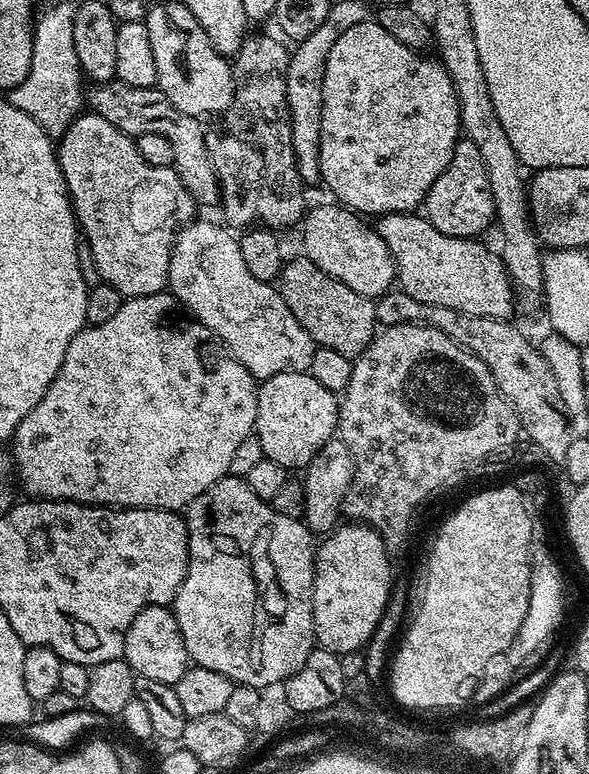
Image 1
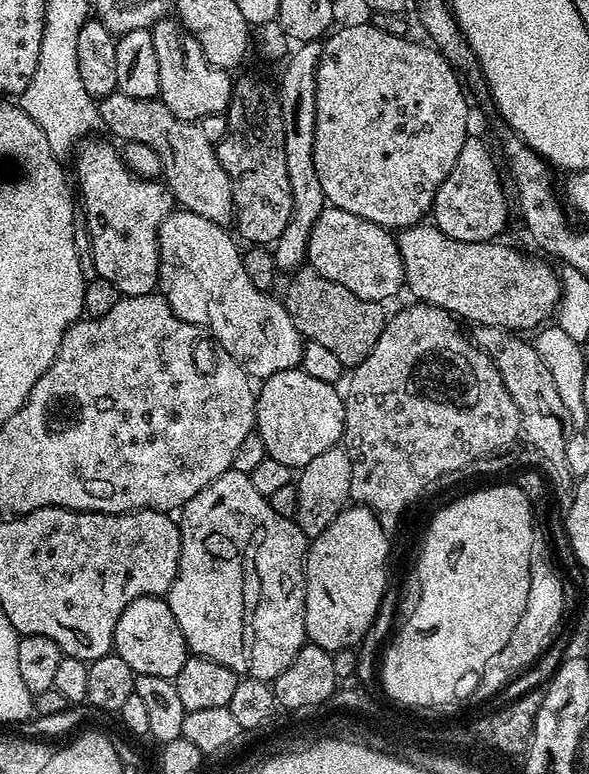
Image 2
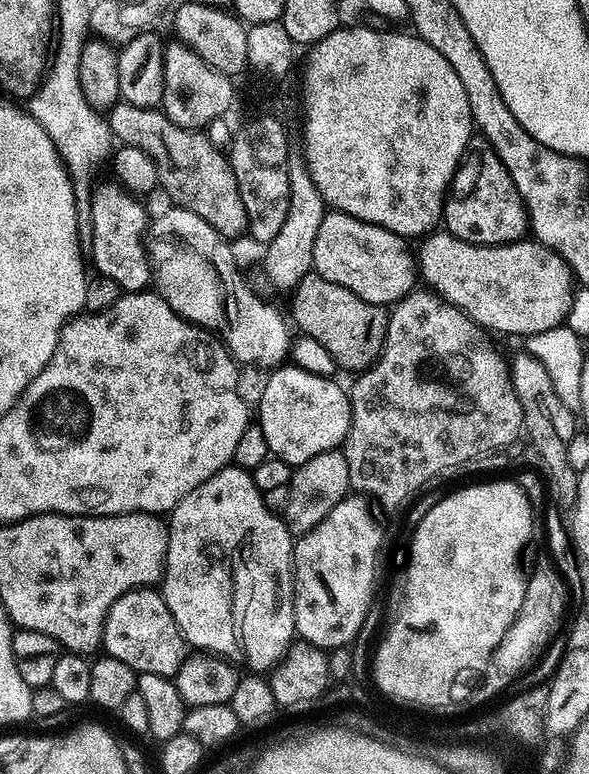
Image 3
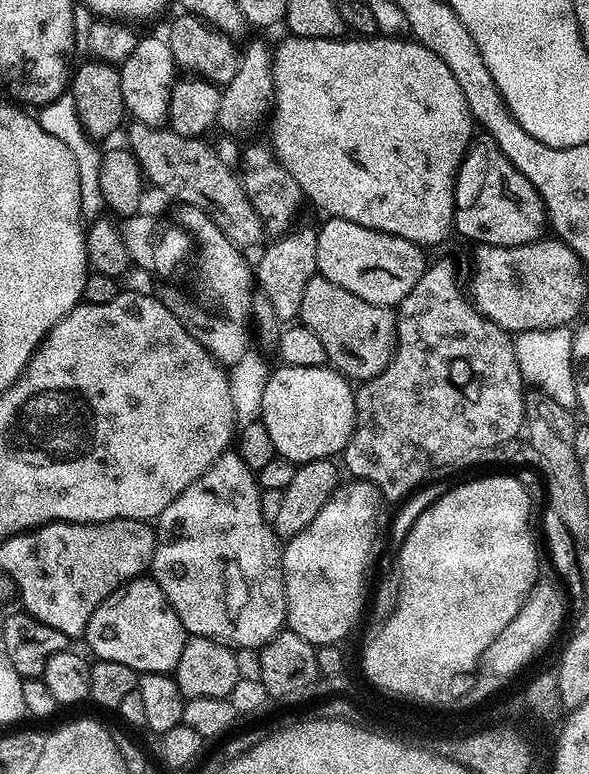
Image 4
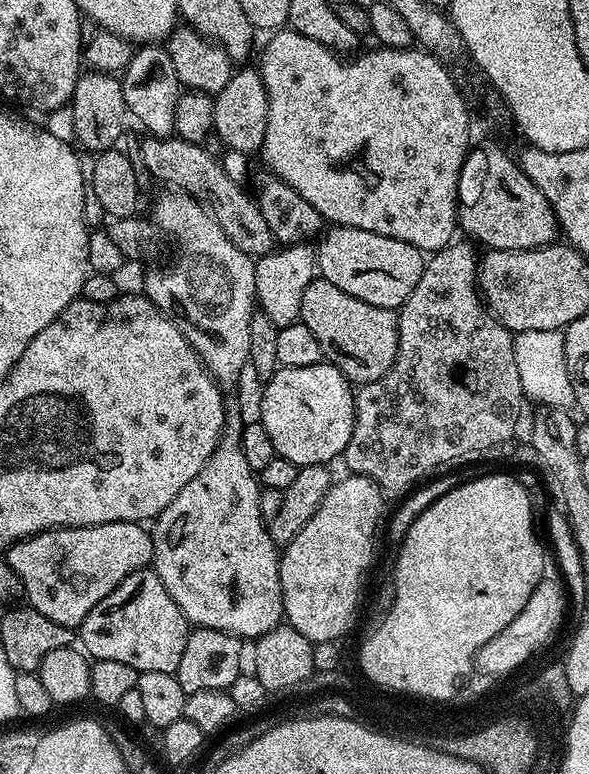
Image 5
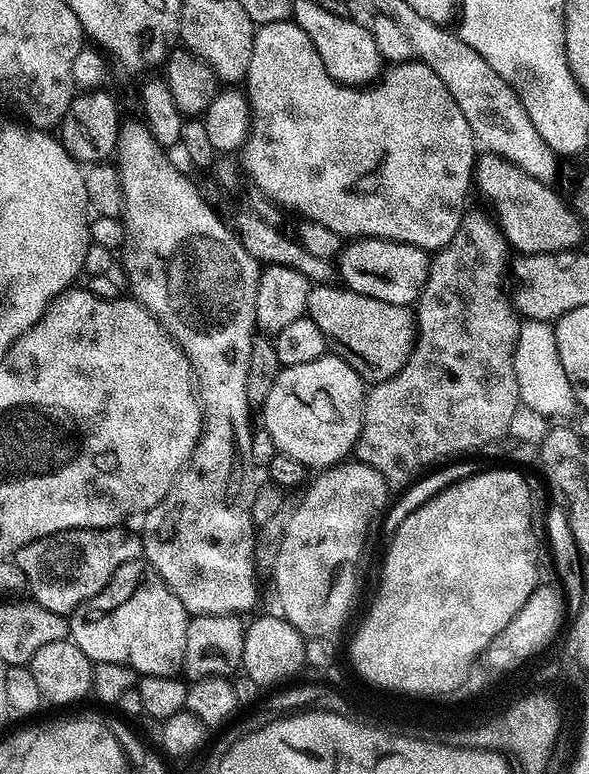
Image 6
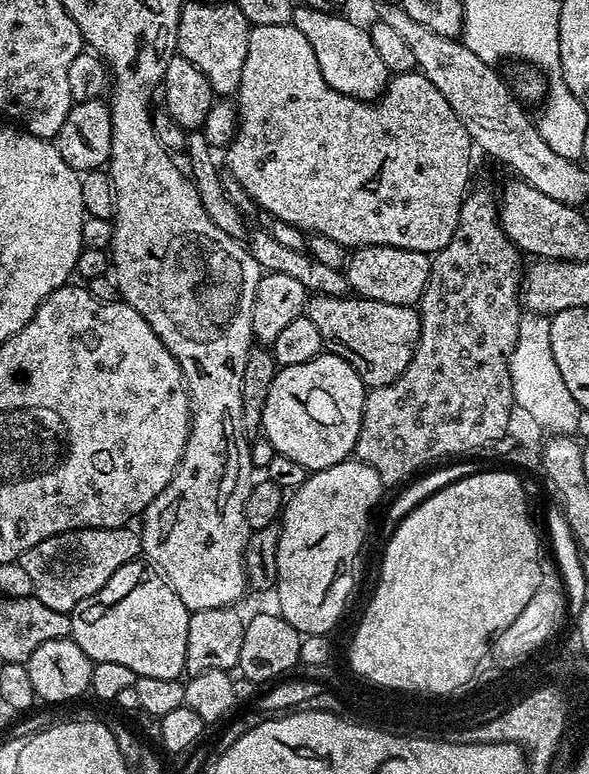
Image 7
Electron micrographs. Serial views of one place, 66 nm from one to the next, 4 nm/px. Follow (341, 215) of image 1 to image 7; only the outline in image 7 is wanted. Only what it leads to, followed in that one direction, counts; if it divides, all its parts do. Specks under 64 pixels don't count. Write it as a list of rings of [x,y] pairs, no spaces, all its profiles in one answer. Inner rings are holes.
[[[372,244],[369,248],[357,248],[348,257],[346,275],[349,289],[359,297],[391,304],[415,305],[424,295],[432,273],[429,253],[395,248],[385,244]]]

